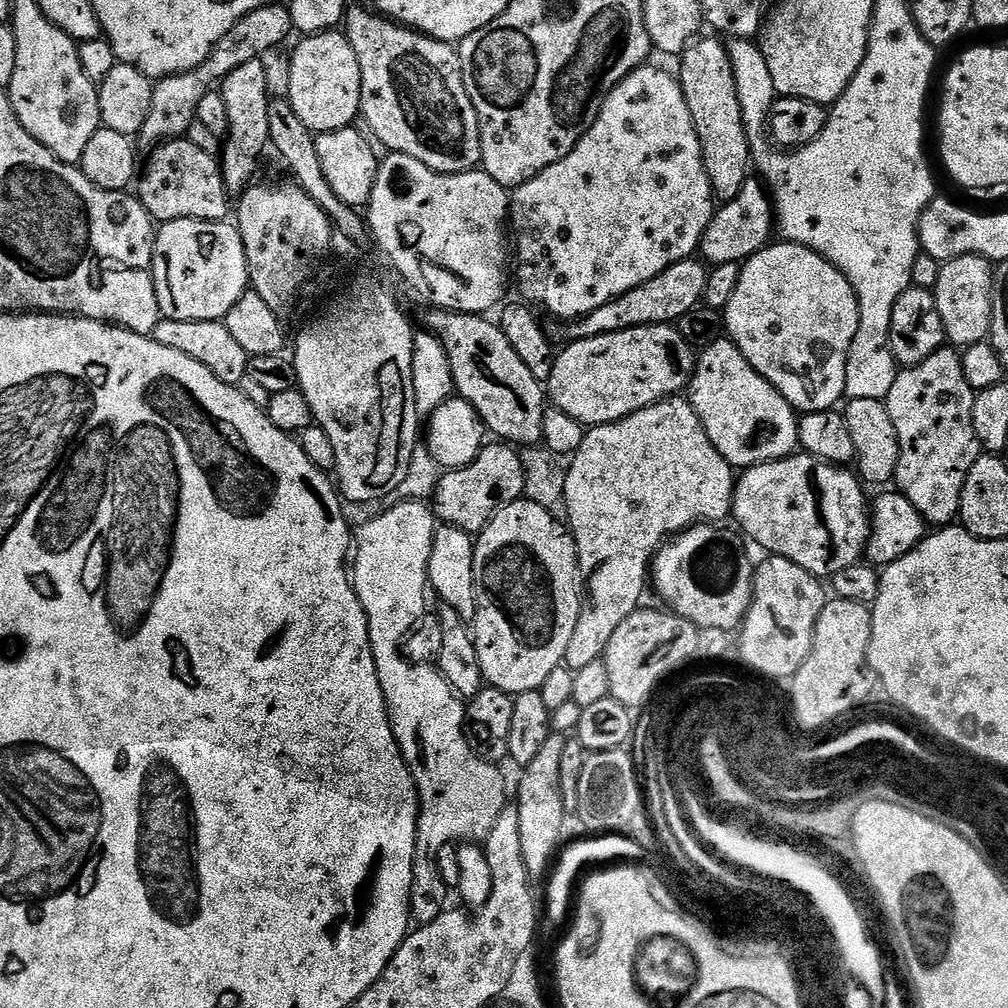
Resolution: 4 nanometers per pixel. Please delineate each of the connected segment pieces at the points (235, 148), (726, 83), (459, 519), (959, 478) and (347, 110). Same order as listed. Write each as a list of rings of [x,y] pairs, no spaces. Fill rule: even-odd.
[[[260,59],[230,70],[230,74],[219,85],[220,100],[224,103],[224,116],[228,119],[228,140],[223,141],[222,155],[219,157],[220,169],[229,193],[243,193],[253,183],[256,167],[260,164],[260,155],[270,144],[270,99],[266,86],[265,71]]]
[[[720,38],[704,39],[693,40],[683,56],[679,57],[678,79],[686,106],[690,106],[690,118],[694,118],[694,130],[702,146],[704,169],[712,194],[717,201],[727,202],[738,195],[750,178],[748,135],[742,122],[742,110],[725,41]]]
[[[507,442],[485,443],[474,462],[441,475],[434,495],[434,515],[441,525],[478,534],[499,508],[524,496],[525,475],[521,453],[513,445]]]
[[[943,346],[930,354],[925,361],[901,367],[894,378],[894,386],[890,386],[886,401],[890,422],[894,422],[900,447],[895,487],[914,504],[914,510],[918,510],[918,514],[929,526],[948,526],[959,517],[966,474],[970,474],[970,466],[974,466],[976,459],[982,455],[972,425],[976,392],[970,382],[966,382],[960,357],[961,353],[955,347]]]
[[[333,30],[303,37],[299,42],[290,52],[290,88],[286,97],[294,106],[294,114],[314,134],[353,127],[360,116],[362,74],[348,37],[343,31]]]

